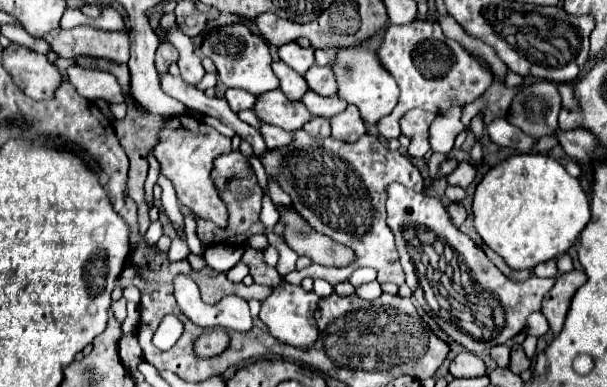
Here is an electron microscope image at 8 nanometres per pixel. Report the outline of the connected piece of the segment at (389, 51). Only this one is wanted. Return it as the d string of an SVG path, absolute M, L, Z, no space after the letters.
M414 19L406 25L390 25L378 49L378 55L382 65L394 75L400 87L398 105L388 117L380 119L378 125L378 131L386 139L400 135L398 121L406 111L420 107L424 111L442 113L454 99L460 101L460 105L472 103L492 85L490 69L476 61L476 57L466 49L462 49L460 43L448 39L436 21Z

